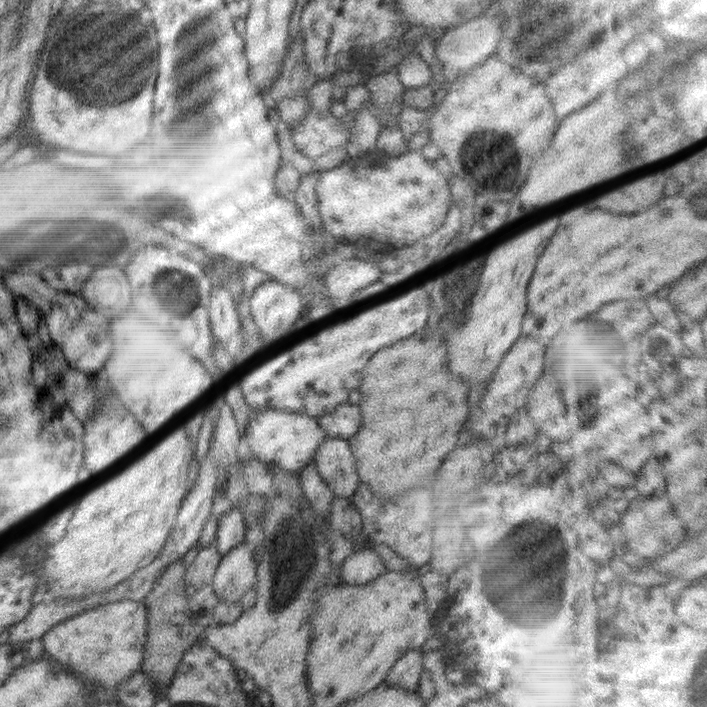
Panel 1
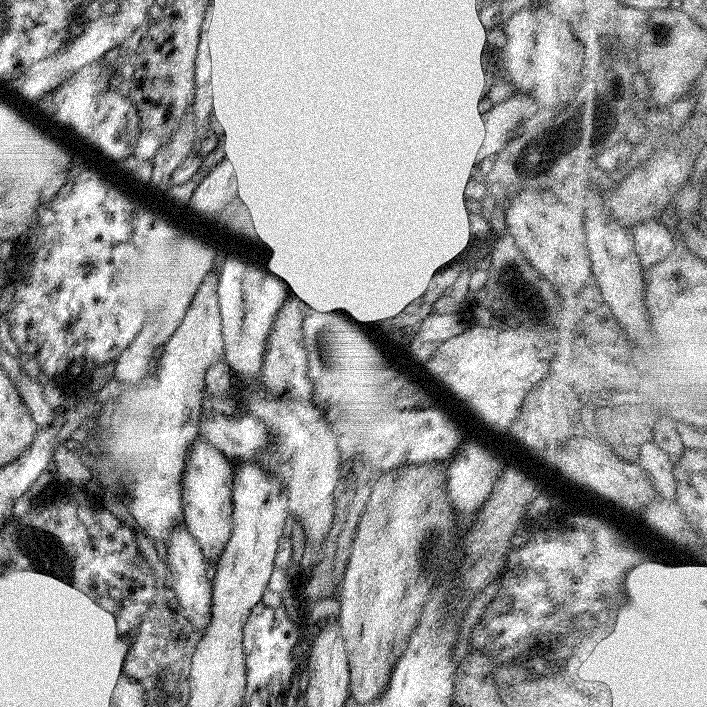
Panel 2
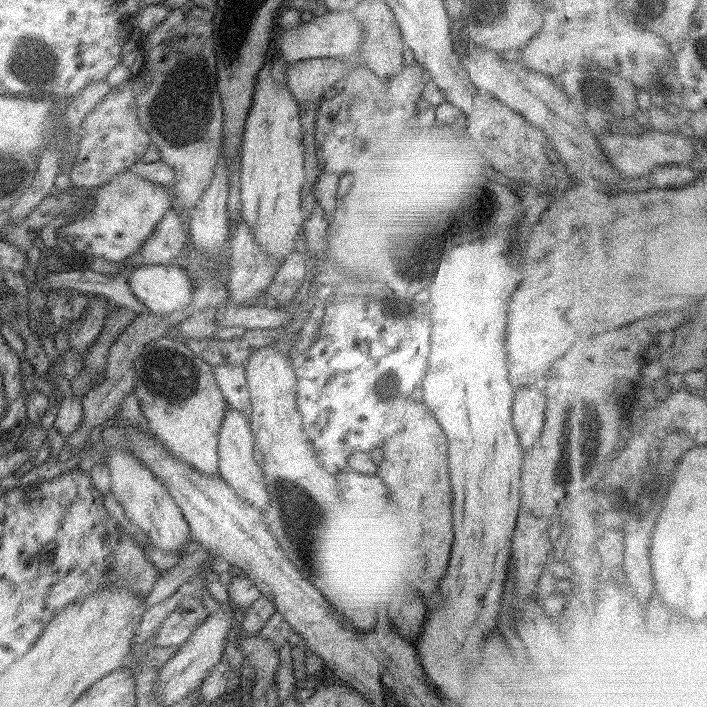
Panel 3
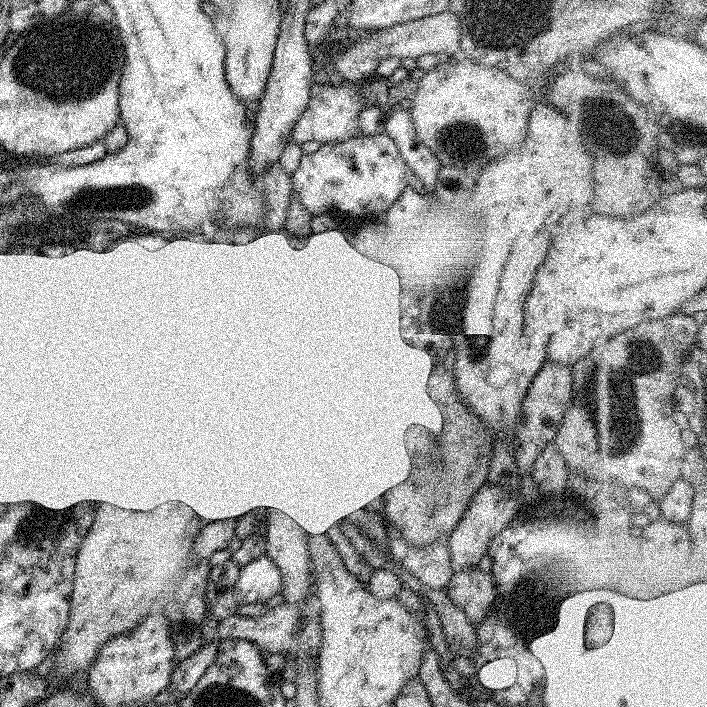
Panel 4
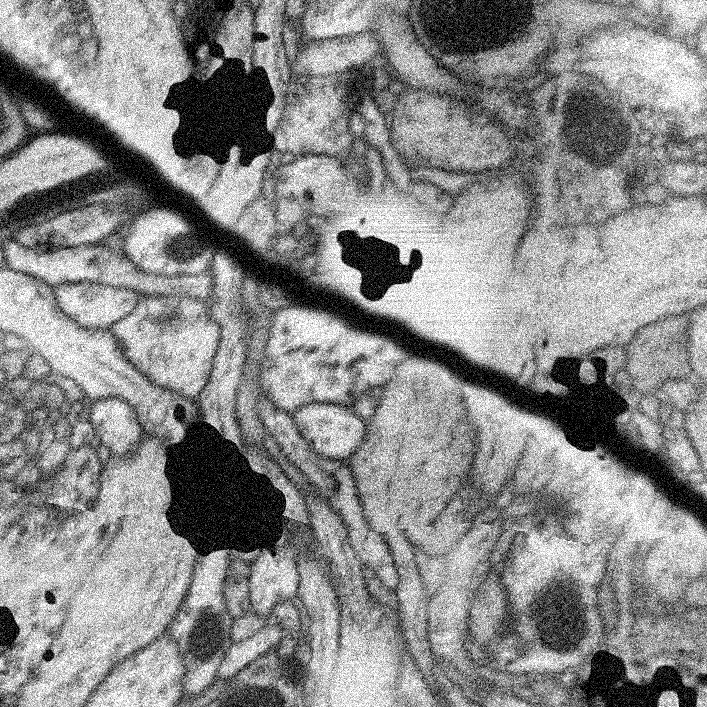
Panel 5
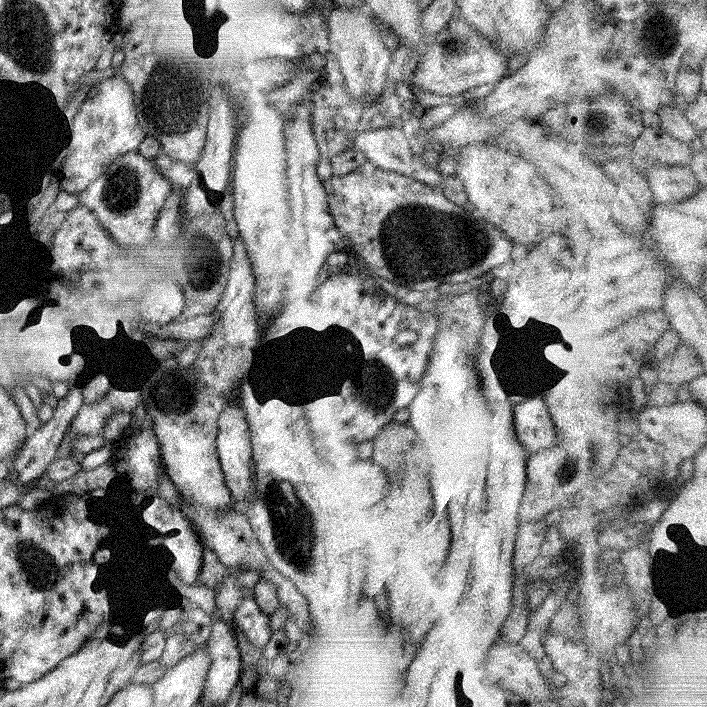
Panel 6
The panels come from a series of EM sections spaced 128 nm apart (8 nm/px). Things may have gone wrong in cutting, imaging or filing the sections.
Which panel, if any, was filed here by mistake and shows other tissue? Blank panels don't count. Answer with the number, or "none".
none

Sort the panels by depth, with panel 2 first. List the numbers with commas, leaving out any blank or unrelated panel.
2, 6, 3, 5, 4, 1

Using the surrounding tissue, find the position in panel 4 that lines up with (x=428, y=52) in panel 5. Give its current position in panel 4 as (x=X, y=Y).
(x=459, y=47)

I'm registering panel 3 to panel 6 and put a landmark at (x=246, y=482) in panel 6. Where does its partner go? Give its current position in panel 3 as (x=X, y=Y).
(x=244, y=468)

